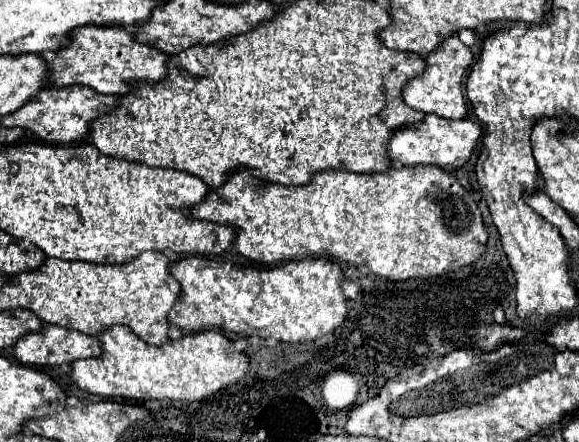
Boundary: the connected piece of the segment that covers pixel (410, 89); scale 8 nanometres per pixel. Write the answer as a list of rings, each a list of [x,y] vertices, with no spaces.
[[[448,36],[442,40],[440,48],[426,54],[424,56],[426,62],[426,70],[408,80],[406,86],[402,88],[402,98],[404,104],[408,104],[414,110],[420,110],[424,114],[438,114],[442,118],[450,118],[450,120],[458,120],[466,116],[466,102],[464,102],[464,94],[462,94],[462,82],[466,76],[468,66],[472,66],[472,52],[468,46],[464,46],[458,36]]]

